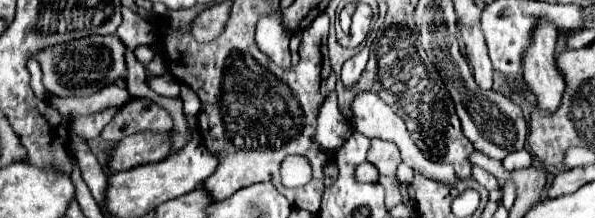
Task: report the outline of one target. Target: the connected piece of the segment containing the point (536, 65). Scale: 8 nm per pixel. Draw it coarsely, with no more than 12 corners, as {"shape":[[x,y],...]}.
{"shape":[[542,21],[524,55],[538,111],[554,113],[566,91],[556,67],[554,25]]}

